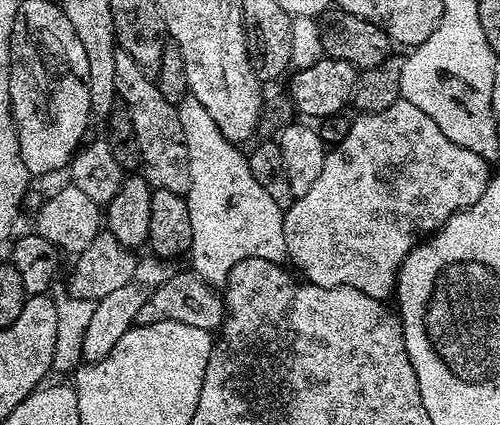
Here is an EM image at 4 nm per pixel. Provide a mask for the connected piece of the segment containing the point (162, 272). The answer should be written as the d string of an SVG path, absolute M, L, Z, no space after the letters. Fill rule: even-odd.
M157 256L149 257L138 258L136 272L132 272L132 280L128 280L128 284L123 284L121 288L108 292L108 296L97 299L93 305L95 306L94 312L82 330L82 354L86 357L83 359L87 363L104 360L104 356L108 356L108 352L112 352L112 348L120 344L120 336L124 336L124 332L128 332L135 325L136 312L144 308L148 296L152 296L152 292L156 292L160 284L164 284L176 273L175 267L170 267L173 265L169 261Z

